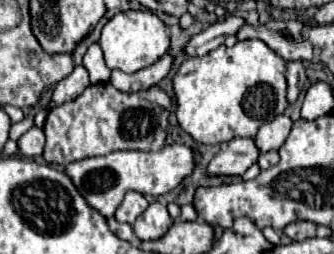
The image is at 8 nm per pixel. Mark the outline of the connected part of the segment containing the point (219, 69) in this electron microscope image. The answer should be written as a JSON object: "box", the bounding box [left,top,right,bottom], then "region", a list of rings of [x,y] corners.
{"box":[173,40,289,144],"region":[[[243,40],[237,42],[233,48],[219,46],[205,56],[187,58],[181,64],[177,76],[173,78],[173,88],[177,96],[177,120],[187,134],[191,134],[197,142],[203,144],[223,144],[231,142],[233,138],[253,138],[263,124],[283,114],[285,108],[289,106],[285,98],[287,92],[285,72],[287,62],[261,40]]]}

